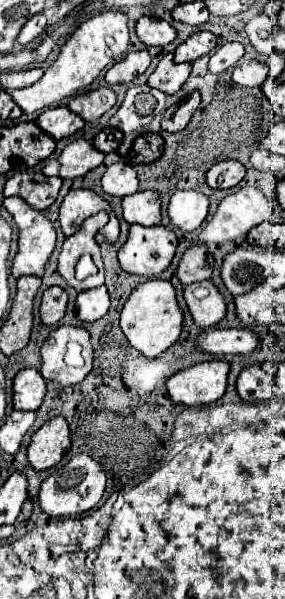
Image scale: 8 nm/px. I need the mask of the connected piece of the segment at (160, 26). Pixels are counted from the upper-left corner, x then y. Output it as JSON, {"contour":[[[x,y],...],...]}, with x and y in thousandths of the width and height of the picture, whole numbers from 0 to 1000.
{"contour":[[[498,28],[477,38],[477,58],[505,75],[589,75],[596,68],[618,65],[618,48],[582,38],[575,32],[547,28]]]}

